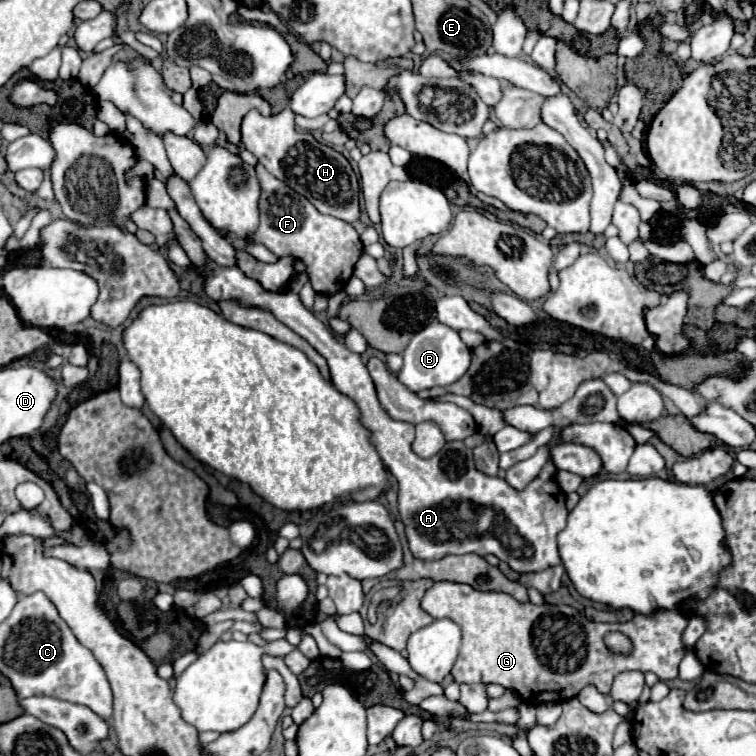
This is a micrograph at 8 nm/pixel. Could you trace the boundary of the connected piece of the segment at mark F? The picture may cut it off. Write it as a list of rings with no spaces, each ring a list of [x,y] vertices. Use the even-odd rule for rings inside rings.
[[[257,163],[257,173],[261,181],[261,223],[253,235],[253,241],[265,245],[277,257],[293,255],[295,259],[303,261],[307,265],[309,281],[317,293],[333,295],[341,291],[363,251],[357,231],[337,217],[321,215],[303,195],[295,193],[281,179],[273,177],[261,163]]]

